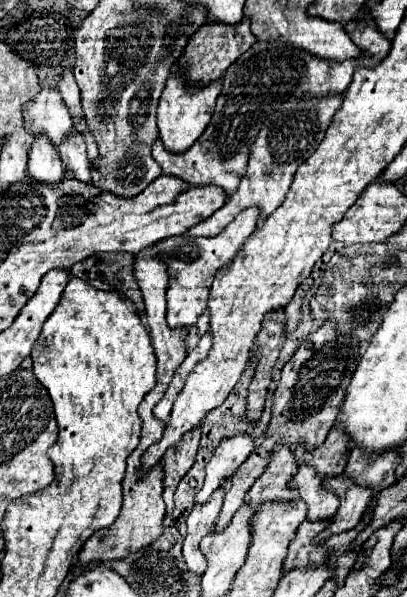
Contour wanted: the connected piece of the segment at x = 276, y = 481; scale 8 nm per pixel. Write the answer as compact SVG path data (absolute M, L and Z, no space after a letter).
M279 442L269 462L269 468L265 468L265 472L255 480L255 484L247 494L249 506L257 508L267 500L283 500L287 484L295 472L297 472L297 464L291 446Z

